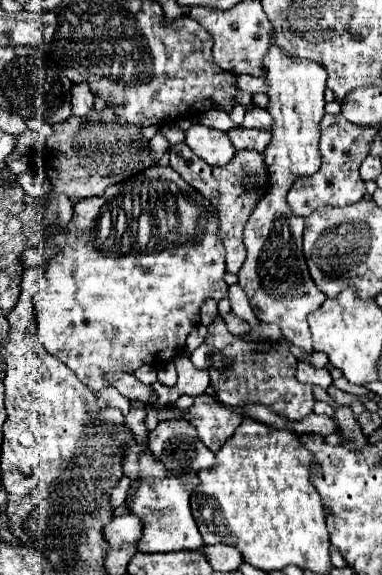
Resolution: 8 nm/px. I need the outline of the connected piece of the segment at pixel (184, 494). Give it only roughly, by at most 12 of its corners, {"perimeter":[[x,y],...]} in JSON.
{"perimeter":[[146,405],[124,417],[134,439],[124,473],[140,479],[130,511],[142,553],[204,545],[190,513],[200,483],[172,475],[140,447]]}

